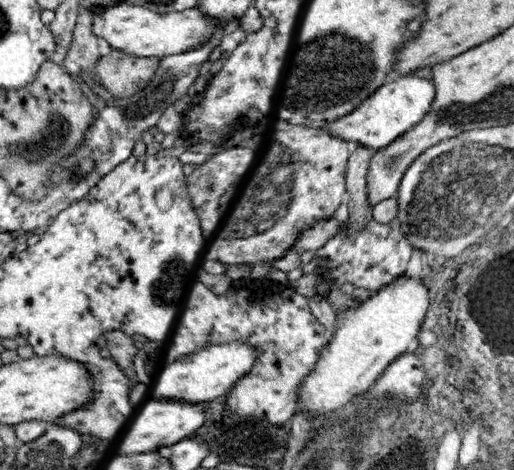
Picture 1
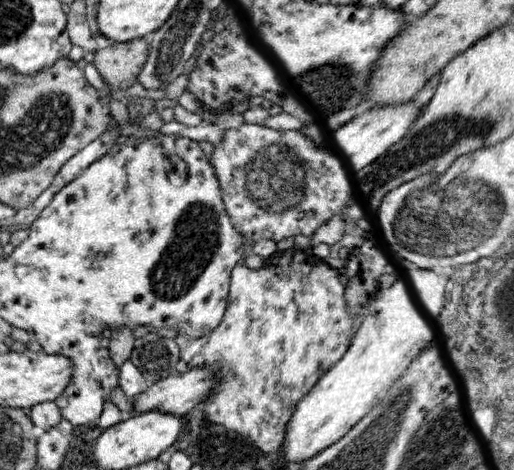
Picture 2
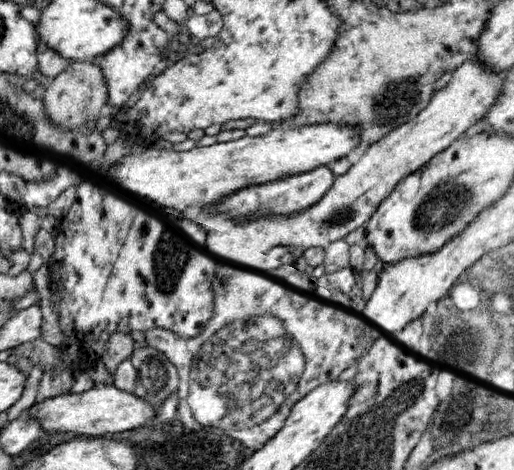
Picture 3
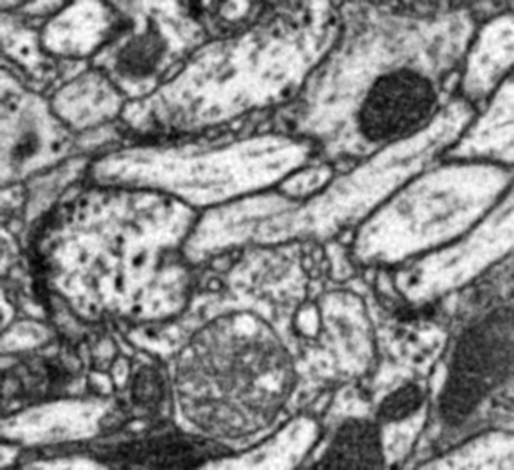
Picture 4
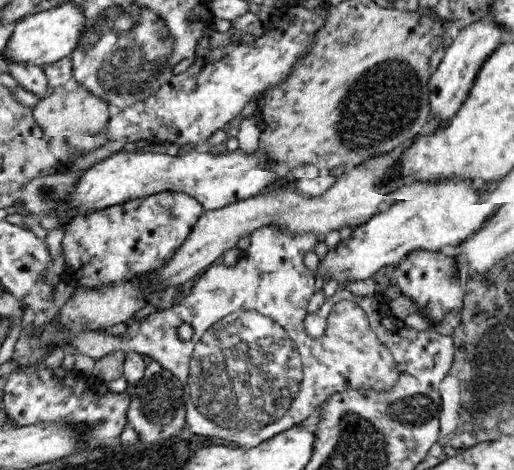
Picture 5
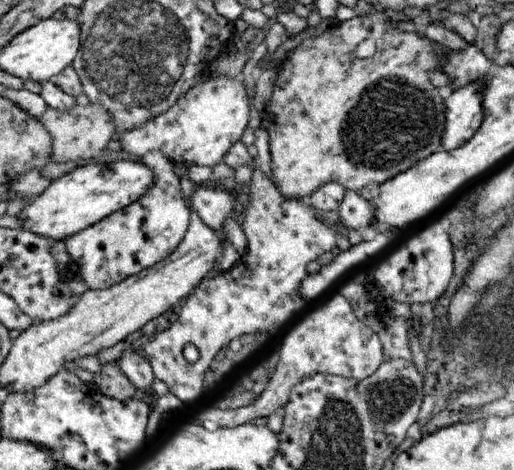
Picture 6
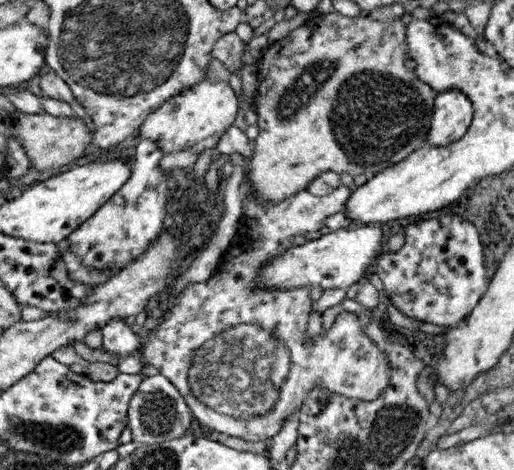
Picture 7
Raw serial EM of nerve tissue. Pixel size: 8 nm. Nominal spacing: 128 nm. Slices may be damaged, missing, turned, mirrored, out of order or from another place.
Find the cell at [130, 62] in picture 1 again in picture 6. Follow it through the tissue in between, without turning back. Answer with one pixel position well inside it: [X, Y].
[83, 134]

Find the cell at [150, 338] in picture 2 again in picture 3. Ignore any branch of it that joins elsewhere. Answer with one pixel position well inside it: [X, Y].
[157, 378]

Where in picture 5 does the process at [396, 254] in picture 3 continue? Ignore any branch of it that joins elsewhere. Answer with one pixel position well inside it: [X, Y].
[440, 217]

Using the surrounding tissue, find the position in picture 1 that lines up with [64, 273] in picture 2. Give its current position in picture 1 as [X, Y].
[67, 280]

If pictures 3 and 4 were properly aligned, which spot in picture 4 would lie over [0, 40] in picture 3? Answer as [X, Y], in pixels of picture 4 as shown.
[25, 40]

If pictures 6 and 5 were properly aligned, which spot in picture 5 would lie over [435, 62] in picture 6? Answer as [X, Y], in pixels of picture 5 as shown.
[415, 40]

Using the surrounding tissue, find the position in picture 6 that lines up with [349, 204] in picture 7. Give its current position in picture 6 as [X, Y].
[351, 219]

